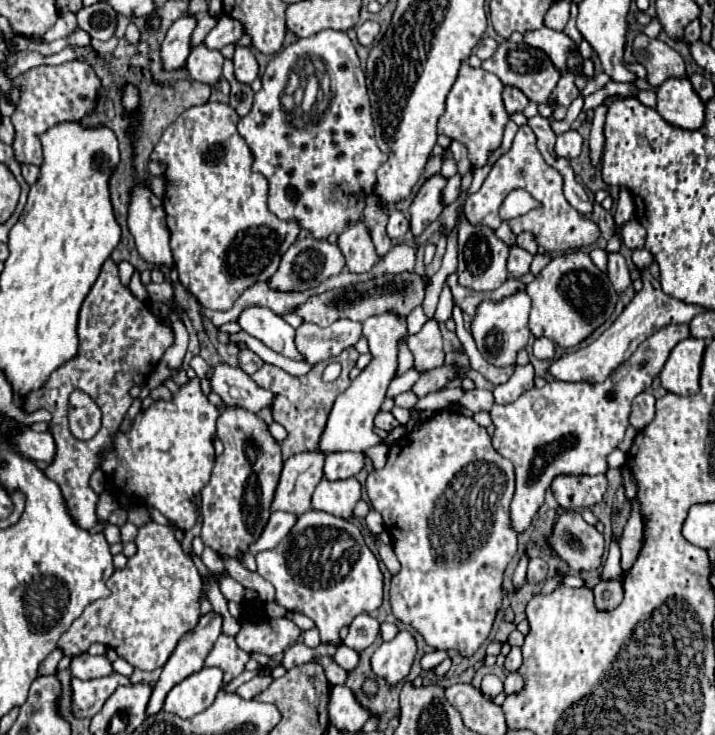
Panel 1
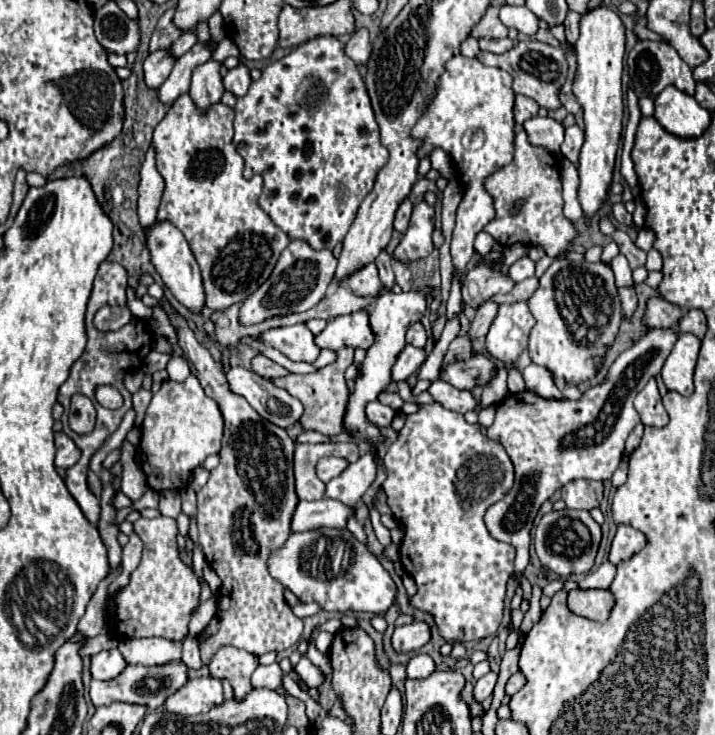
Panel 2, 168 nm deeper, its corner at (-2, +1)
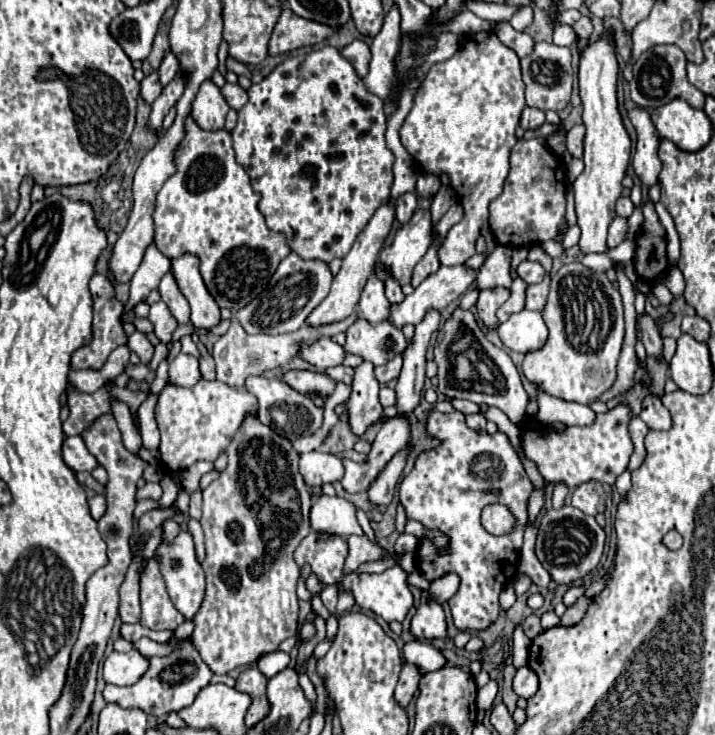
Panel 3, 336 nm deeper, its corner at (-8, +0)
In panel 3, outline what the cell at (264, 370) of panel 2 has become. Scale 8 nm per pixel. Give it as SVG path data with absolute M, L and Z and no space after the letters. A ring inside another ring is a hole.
M288 370L288 372L284 372L282 380L300 394L318 392L320 396L330 396L336 386L336 382L332 378L328 378L326 374L312 372L312 370Z

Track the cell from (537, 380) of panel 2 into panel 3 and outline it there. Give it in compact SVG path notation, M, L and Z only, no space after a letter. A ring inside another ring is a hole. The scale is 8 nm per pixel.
M544 390L536 392L538 404L538 422L542 424L552 424L552 422L562 422L566 426L588 426L594 422L594 412L578 402L566 402L556 396L550 396Z

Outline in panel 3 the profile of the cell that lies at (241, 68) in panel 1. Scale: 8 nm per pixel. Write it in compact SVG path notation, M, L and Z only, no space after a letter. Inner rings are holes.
M226 84L222 88L222 94L224 94L226 102L236 110L240 110L248 102L248 92L240 84Z

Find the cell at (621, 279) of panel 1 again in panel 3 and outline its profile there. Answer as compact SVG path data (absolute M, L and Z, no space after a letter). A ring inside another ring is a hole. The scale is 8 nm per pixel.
M638 314L638 328L642 334L642 344L646 348L646 352L650 356L662 356L662 340L660 340L660 332L656 328L656 322L652 316Z

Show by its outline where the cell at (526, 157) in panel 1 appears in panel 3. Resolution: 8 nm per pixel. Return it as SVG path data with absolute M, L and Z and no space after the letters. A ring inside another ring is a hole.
M520 138L510 156L510 174L504 192L490 204L490 230L498 244L508 248L534 246L566 232L564 162L540 140Z

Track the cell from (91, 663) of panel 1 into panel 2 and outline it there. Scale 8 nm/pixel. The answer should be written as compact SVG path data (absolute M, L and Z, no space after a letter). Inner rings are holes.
M114 649L114 651L102 651L102 653L94 655L94 657L92 657L92 667L90 667L90 671L92 671L92 677L94 677L94 679L110 681L110 679L118 677L118 675L124 671L126 665L128 665L128 663L124 661L122 653L120 653L118 649Z

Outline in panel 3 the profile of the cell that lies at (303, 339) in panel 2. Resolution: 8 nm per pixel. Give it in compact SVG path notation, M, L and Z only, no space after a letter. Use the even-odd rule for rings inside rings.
M320 336L314 342L300 342L300 358L310 362L312 366L318 368L318 372L322 372L324 368L330 366L338 366L344 360L344 350L340 344L334 344L330 338Z

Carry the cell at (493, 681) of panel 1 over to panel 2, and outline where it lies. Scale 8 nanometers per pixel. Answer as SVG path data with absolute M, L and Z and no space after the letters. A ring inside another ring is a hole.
M490 671L488 675L484 675L482 679L478 679L478 681L474 683L474 699L476 699L478 703L482 703L486 697L492 695L494 685L496 685L496 673Z

